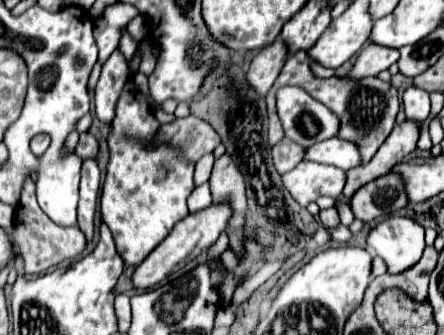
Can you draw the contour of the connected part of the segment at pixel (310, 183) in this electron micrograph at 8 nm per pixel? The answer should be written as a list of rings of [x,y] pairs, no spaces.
[[[302,161],[292,171],[282,175],[284,187],[290,191],[290,195],[306,207],[312,201],[318,201],[324,195],[338,197],[346,183],[346,173],[332,165]]]

